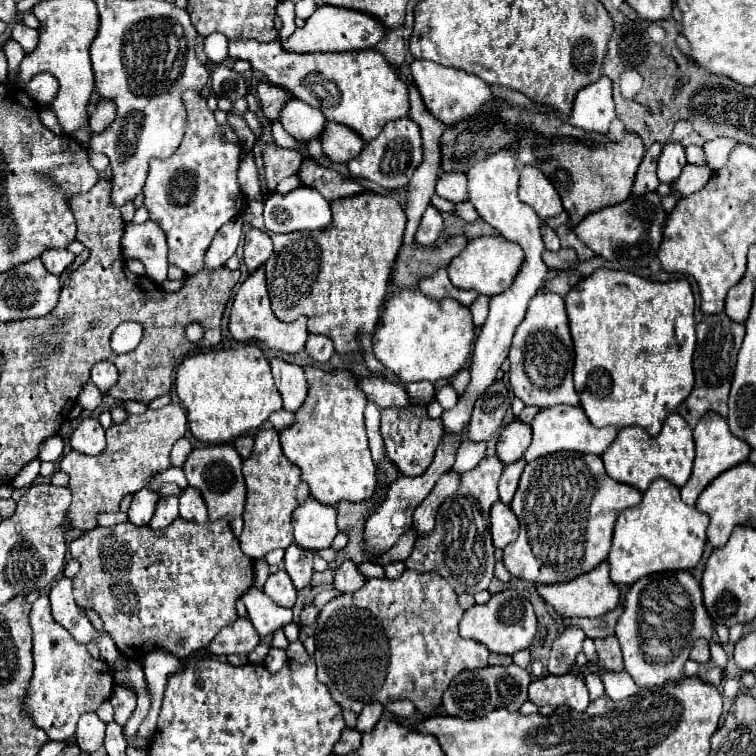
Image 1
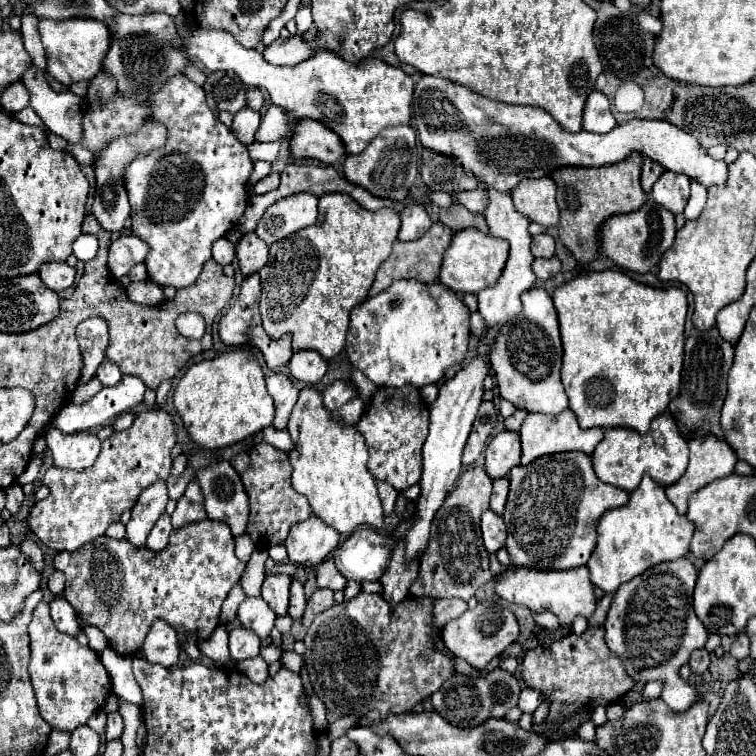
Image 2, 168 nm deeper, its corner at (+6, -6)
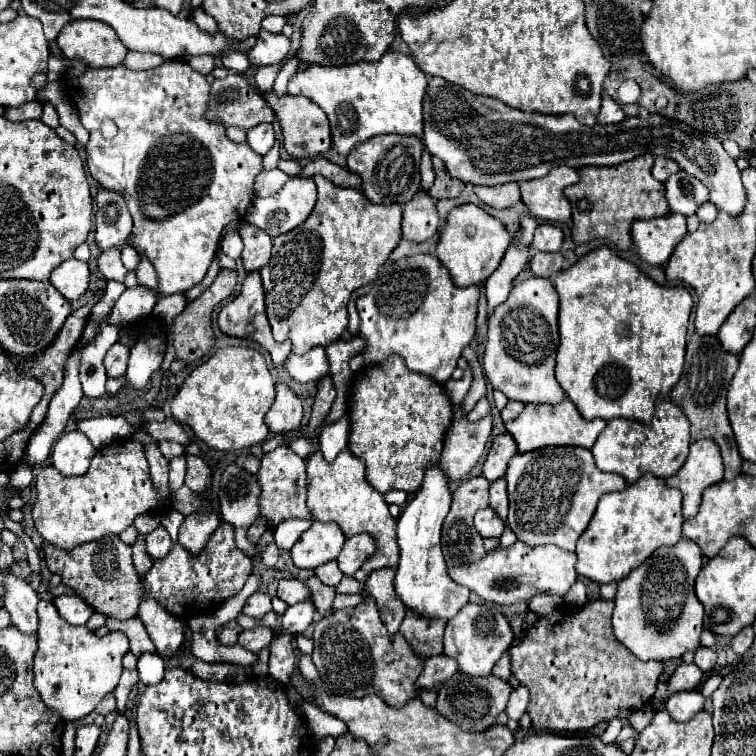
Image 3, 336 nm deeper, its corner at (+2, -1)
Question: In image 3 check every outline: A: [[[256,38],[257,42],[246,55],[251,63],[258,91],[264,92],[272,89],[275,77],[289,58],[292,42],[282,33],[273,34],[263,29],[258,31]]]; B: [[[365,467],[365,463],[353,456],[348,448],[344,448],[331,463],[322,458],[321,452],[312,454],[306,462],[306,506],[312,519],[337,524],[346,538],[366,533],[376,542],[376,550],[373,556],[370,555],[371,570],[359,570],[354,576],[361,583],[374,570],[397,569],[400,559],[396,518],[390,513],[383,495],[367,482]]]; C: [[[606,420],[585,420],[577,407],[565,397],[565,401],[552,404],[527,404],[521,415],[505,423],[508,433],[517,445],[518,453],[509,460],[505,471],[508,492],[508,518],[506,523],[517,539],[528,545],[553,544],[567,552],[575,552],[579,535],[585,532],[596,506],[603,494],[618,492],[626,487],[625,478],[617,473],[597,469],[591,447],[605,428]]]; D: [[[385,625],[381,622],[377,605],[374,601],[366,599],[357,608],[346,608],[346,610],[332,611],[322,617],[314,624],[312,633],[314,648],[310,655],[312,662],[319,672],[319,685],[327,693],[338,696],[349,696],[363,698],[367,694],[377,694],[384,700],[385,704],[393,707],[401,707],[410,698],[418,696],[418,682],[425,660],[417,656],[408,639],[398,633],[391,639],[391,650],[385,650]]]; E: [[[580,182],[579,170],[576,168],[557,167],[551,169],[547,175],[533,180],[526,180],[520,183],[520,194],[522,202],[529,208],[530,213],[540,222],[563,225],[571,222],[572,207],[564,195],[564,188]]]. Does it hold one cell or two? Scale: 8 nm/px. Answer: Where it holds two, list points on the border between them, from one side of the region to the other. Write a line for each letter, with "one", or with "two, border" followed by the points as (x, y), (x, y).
A: two, border (285, 61), (260, 66), (253, 70)
B: one
C: two, border (590, 449), (579, 445), (561, 445), (544, 446), (518, 453)
D: one
E: one

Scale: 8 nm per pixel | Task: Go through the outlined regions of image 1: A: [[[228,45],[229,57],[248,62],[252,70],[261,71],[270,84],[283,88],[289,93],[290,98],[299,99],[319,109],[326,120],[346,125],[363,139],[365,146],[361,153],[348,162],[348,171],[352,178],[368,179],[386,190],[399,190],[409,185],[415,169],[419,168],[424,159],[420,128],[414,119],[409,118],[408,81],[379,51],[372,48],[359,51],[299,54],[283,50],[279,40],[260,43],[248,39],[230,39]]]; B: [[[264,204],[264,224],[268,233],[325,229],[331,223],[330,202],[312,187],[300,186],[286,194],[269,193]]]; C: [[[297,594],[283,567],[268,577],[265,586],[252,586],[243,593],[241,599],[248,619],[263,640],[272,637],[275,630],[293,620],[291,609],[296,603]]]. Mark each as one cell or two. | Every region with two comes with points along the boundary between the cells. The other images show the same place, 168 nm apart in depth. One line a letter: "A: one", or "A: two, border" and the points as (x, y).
A: two, border (408, 116), (388, 121), (371, 140), (365, 143)
B: one
C: two, border (261, 587), (273, 601), (280, 606), (290, 609)

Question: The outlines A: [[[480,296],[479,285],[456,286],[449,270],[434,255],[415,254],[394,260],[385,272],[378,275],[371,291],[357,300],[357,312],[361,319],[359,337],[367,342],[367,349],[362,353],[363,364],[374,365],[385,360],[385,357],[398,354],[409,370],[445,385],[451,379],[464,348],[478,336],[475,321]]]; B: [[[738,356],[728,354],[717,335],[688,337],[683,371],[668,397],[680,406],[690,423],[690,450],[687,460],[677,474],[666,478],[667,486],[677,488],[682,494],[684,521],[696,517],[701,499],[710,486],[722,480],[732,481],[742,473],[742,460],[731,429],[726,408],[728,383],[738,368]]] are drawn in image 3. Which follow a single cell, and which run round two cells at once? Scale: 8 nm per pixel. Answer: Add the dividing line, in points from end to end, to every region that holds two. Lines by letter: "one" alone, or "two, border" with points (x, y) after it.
A: one
B: two, border (691, 442), (702, 438), (709, 438), (716, 445), (720, 452), (723, 466), (723, 479)

